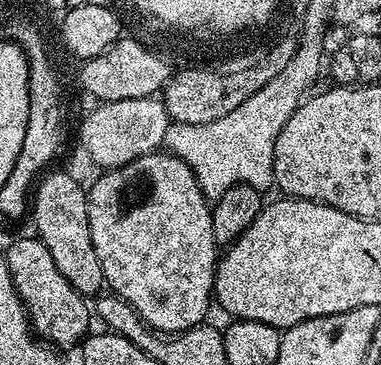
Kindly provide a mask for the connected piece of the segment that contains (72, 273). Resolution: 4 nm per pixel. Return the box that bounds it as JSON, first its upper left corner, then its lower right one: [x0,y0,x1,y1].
[32,171,103,298]

